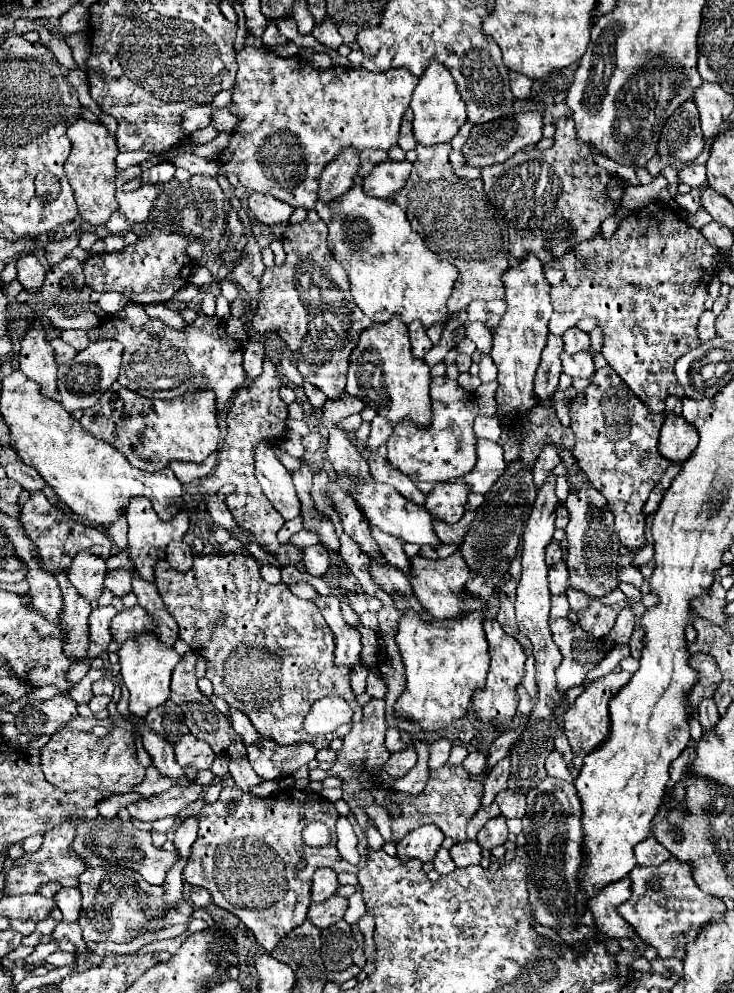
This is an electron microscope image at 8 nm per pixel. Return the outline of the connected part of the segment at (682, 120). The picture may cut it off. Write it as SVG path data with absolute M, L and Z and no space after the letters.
M692 99L684 101L666 121L658 143L658 155L672 155L682 163L696 159L704 147L704 135L700 131L700 117Z

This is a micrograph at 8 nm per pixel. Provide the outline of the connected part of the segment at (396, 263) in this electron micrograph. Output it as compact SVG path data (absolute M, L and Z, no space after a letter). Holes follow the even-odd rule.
M354 185L334 203L316 203L316 211L328 223L330 251L346 269L354 303L362 313L376 323L388 323L394 315L406 325L418 319L424 329L434 323L442 327L448 323L446 299L458 281L458 269L424 245L400 205L368 197L362 187ZM384 253L390 253L390 257L382 257Z

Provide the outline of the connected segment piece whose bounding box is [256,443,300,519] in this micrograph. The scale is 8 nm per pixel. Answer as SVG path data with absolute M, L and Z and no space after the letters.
M260 443L256 451L256 479L268 501L284 519L298 517L300 501L292 483L292 475L278 461L268 443Z

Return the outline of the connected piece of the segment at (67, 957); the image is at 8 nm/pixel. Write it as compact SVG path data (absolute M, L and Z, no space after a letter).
M56 951L52 955L46 957L46 963L50 963L52 967L60 967L60 965L68 965L72 963L76 957L72 953L66 953L66 951Z

